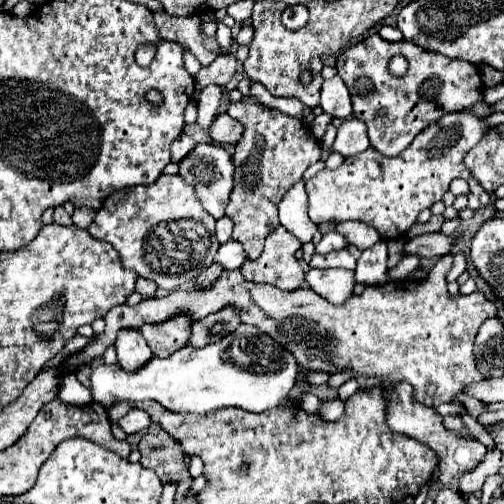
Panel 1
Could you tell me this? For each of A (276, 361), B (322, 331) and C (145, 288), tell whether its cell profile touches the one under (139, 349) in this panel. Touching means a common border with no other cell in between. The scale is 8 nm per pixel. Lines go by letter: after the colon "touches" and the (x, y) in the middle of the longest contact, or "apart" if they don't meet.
A: touches (136, 367)
B: touches (123, 328)
C: apart

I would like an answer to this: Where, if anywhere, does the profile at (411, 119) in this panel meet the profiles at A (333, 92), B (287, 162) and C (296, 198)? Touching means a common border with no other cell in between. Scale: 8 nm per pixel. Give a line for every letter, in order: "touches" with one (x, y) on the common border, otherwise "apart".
A: touches (348, 92)
B: apart
C: apart

